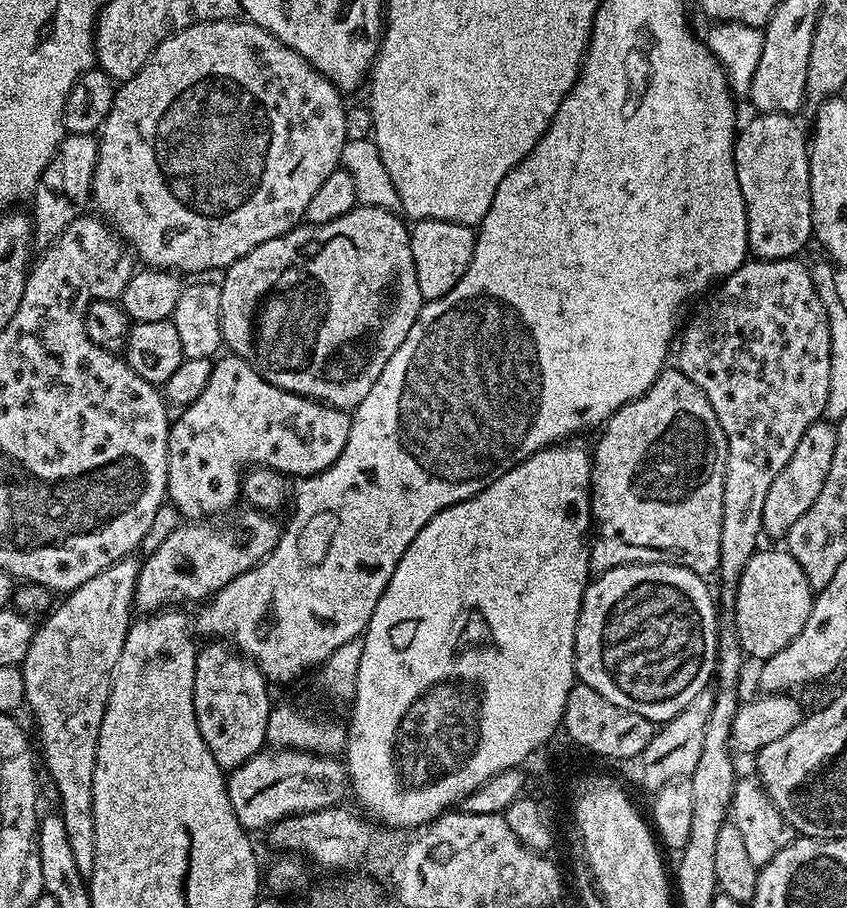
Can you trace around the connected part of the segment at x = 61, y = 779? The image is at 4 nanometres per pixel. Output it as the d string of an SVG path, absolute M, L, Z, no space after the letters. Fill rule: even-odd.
M124 557L82 586L67 593L60 604L51 609L52 614L33 631L26 658L20 665L23 674L25 703L38 726L40 744L46 768L56 786L60 800L60 815L66 827L70 850L74 862L85 878L91 877L94 868L94 818L93 818L93 778L97 762L98 733L109 690L112 689L113 672L117 668L118 656L132 621L137 578L141 563L135 557Z

